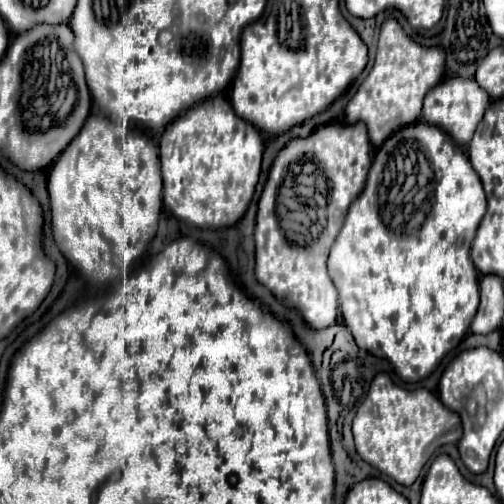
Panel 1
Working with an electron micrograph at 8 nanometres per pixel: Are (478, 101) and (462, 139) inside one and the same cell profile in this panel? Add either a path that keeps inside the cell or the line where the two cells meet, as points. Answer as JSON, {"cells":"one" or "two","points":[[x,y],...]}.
{"cells":"one","points":[[469,123]]}

